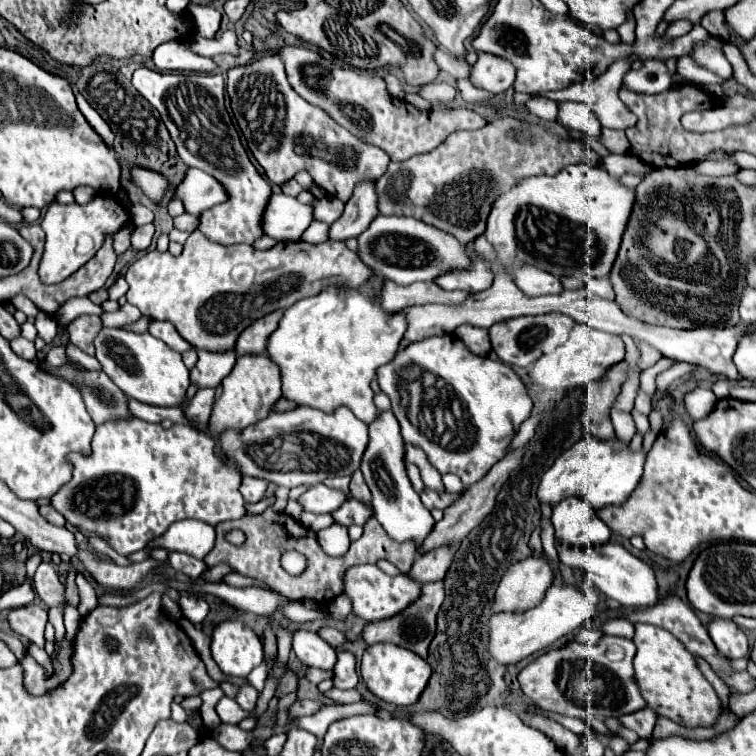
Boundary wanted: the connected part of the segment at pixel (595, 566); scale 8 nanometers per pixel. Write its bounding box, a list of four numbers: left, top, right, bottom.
[555,541,658,607]

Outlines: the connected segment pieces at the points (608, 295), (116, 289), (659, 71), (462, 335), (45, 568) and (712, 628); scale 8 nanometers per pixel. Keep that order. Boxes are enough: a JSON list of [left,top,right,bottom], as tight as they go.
[[582,274,615,299],[107,277,127,301],[623,59,673,93],[453,325,491,355],[33,563,65,607],[707,619,749,659]]

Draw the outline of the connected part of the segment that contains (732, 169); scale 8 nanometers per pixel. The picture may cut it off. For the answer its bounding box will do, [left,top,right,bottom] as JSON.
[695,157,741,175]

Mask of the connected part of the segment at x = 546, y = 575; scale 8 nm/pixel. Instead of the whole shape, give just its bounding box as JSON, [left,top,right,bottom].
[493,555,553,613]

